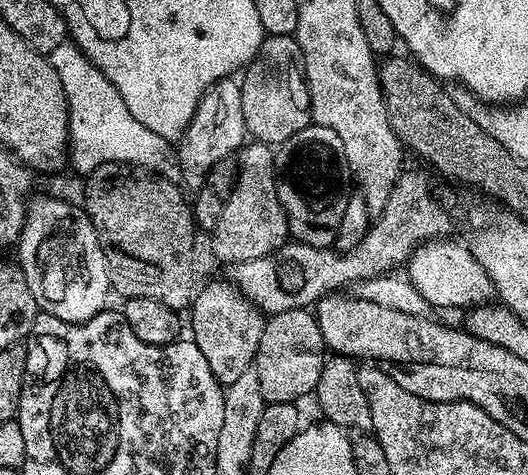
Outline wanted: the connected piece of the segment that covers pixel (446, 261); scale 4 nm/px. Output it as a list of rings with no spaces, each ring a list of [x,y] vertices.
[[[441,236],[426,242],[421,242],[420,247],[412,253],[406,263],[406,277],[418,288],[418,292],[428,302],[429,307],[436,306],[464,306],[471,308],[493,301],[494,291],[492,281],[474,260],[471,249],[460,242],[448,242],[447,237]]]

